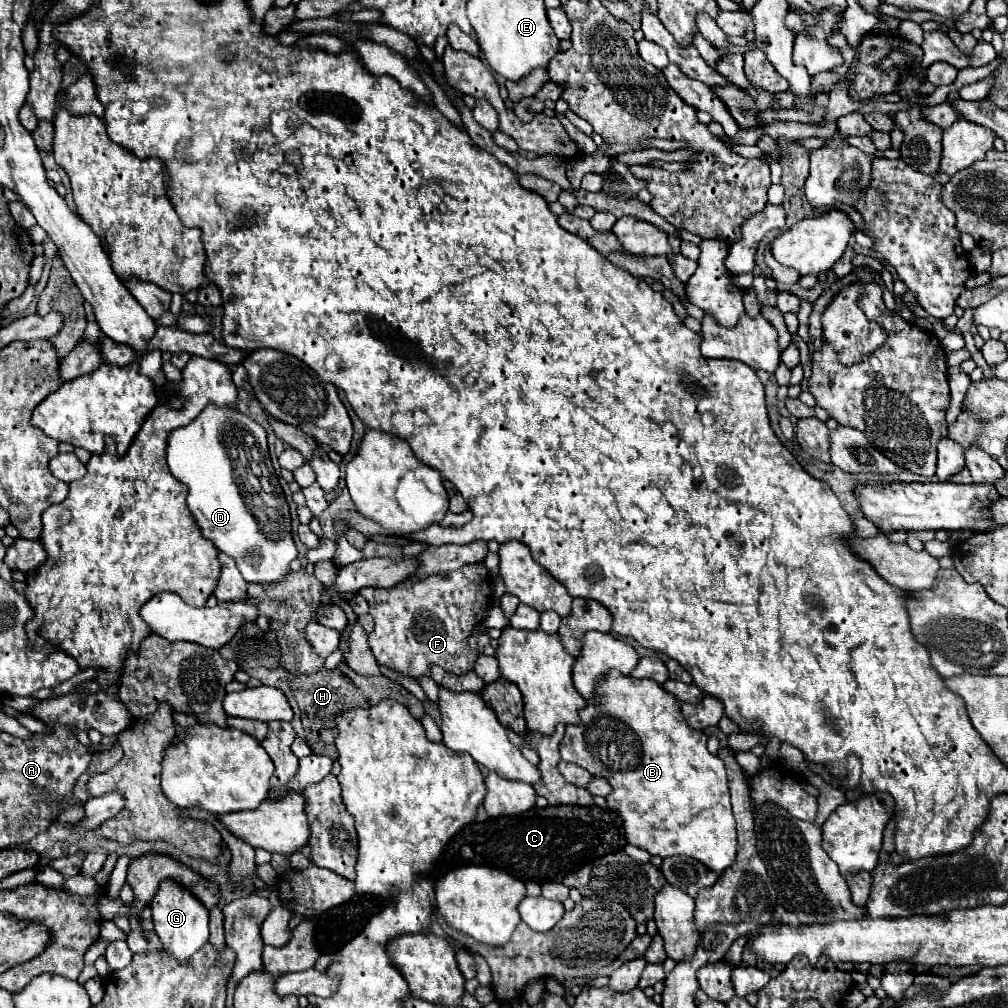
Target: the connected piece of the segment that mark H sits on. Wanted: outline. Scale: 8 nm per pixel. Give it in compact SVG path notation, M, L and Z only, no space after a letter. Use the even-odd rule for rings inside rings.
M341 661L335 669L325 669L311 673L311 675L291 675L289 677L289 685L291 685L291 693L301 709L301 721L303 721L303 729L305 729L305 739L311 747L311 751L315 755L327 755L331 759L337 759L337 749L335 749L335 715L347 709L355 709L355 707L373 707L377 705L381 699L393 699L401 705L405 705L409 709L409 713L415 719L421 719L425 715L423 703L411 695L403 685L387 679L387 677L363 677L357 675L355 671L351 671L345 661Z

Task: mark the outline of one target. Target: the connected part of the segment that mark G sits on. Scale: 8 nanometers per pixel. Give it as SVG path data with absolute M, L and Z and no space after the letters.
M165 879L159 883L155 899L151 901L151 915L155 923L155 931L165 945L165 949L175 955L179 963L185 963L195 951L199 951L209 941L209 911L207 907L195 899L181 883L173 879Z

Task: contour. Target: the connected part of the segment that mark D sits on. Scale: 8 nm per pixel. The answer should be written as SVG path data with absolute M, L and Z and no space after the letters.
M211 403L199 413L199 417L195 417L195 421L169 433L167 465L171 475L187 485L187 507L193 513L203 537L207 537L217 551L223 551L235 559L243 579L249 583L273 583L289 573L289 563L297 557L297 549L289 531L289 505L271 465L265 429L257 421L239 413L235 407L219 407Z

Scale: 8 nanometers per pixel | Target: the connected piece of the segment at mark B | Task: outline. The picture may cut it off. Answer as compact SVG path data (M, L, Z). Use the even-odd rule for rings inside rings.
M611 669L597 679L595 697L579 709L579 717L579 725L567 725L559 745L561 757L611 783L613 793L607 797L607 805L623 817L627 841L631 845L659 857L687 855L699 859L715 873L721 873L721 869L727 869L735 861L737 831L729 803L725 765L717 755L707 751L705 733L687 725L675 697L655 681L635 681Z

